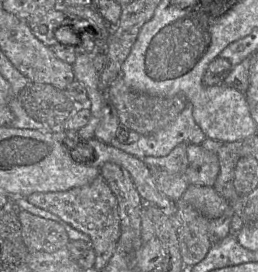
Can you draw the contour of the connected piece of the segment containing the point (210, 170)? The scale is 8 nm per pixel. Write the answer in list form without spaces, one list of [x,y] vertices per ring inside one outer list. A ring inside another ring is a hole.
[[[188,144],[188,168],[186,179],[189,185],[213,187],[220,171],[218,157],[202,145]]]

